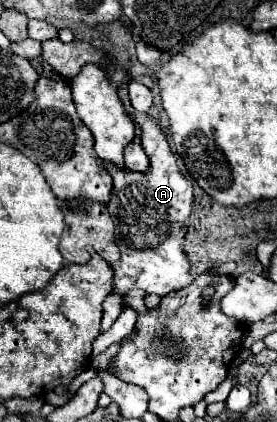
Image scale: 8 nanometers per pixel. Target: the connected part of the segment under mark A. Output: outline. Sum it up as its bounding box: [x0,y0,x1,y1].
[105,118,193,296]

